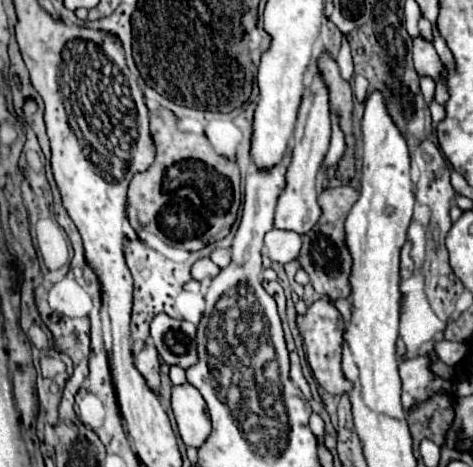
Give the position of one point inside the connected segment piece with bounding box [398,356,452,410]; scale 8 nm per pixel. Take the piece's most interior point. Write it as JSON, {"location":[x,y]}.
{"location":[417,380]}

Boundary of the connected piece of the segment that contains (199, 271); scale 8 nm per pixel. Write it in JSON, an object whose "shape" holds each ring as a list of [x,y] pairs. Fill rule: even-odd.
{"shape":[[[202,258],[198,260],[194,266],[192,266],[192,276],[198,280],[198,282],[208,282],[212,280],[214,276],[220,274],[220,266],[216,266],[210,258]]]}

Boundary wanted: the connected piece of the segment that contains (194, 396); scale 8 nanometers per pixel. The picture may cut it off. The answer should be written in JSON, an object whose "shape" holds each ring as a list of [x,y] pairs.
{"shape":[[[190,384],[174,386],[172,410],[174,410],[178,432],[184,444],[200,448],[210,436],[212,424],[206,414],[206,402],[202,402],[202,396],[198,394],[198,390],[194,390],[194,386]]]}

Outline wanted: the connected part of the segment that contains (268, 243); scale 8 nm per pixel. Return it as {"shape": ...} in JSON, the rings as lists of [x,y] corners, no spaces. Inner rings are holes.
{"shape":[[[272,228],[264,236],[264,246],[268,250],[270,260],[280,262],[280,264],[296,260],[298,252],[300,252],[300,244],[302,244],[302,236],[292,230]]]}

